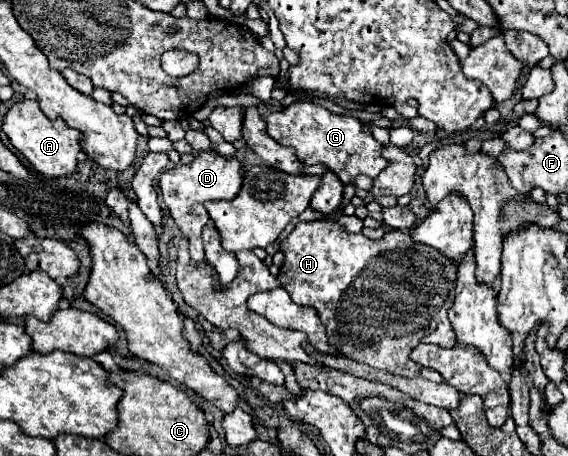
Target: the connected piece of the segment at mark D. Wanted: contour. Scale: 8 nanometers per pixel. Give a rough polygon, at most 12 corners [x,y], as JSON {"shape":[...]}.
{"shape":[[213,150],[161,174],[175,224],[203,260],[205,202],[235,198],[243,164]]}

